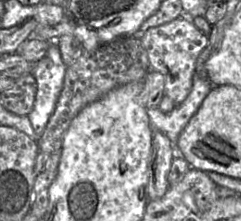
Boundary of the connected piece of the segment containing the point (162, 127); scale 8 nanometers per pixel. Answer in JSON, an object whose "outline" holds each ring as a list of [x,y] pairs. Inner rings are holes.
{"outline":[[[194,74],[191,92],[171,112],[163,113],[158,107],[147,109],[152,131],[163,132],[169,138],[172,146],[175,147],[180,133],[213,87],[208,79],[202,79]]]}

